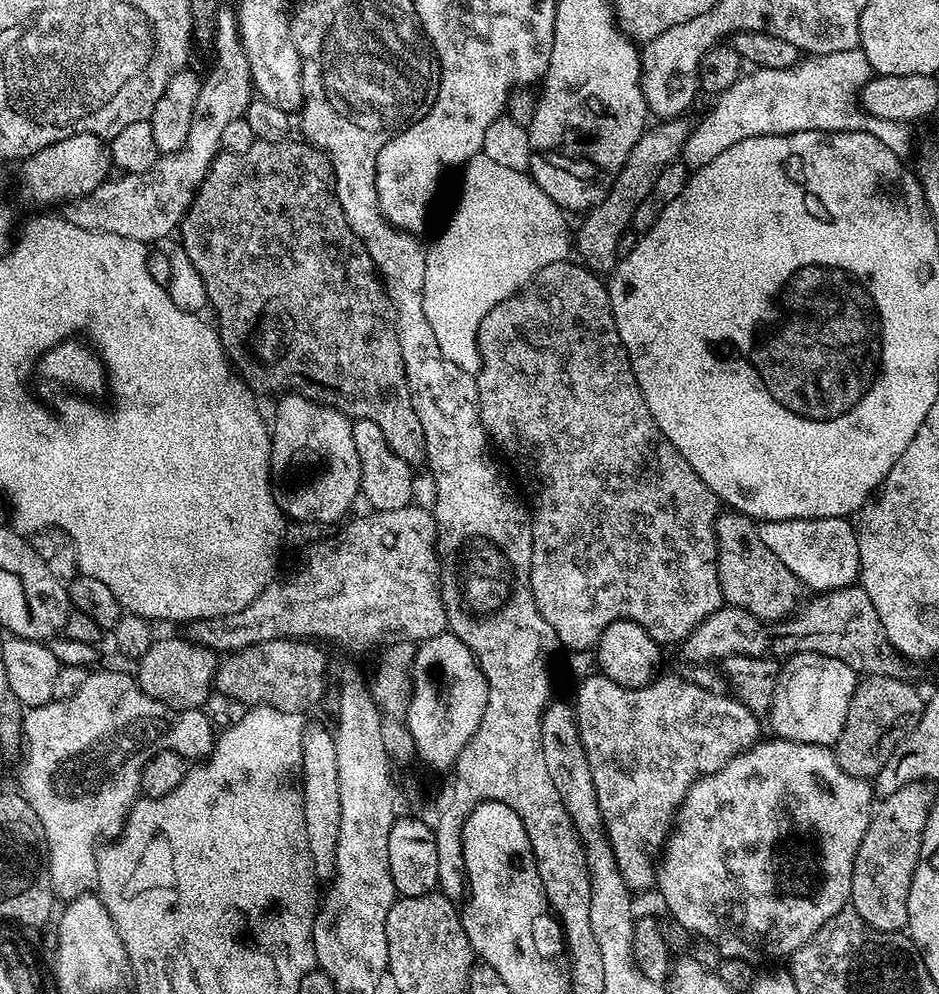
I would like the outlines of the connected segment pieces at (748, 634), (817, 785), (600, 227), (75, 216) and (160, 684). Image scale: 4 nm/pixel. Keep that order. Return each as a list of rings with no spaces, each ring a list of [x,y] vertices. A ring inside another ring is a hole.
[[[859,586],[851,588],[839,588],[833,592],[822,592],[811,597],[807,602],[788,617],[787,620],[769,622],[754,618],[741,608],[721,606],[717,612],[710,614],[695,628],[682,642],[682,648],[692,662],[723,662],[731,656],[767,656],[787,658],[796,656],[800,652],[813,652],[830,658],[838,658],[838,662],[846,662],[861,677],[865,676],[889,676],[890,678],[905,679],[909,674],[909,661],[896,651],[896,647],[886,638],[882,630],[882,622],[878,618],[878,610],[874,610],[874,602],[870,602],[870,594]]]
[[[779,738],[771,739],[753,744],[745,752],[740,752],[733,760],[726,762],[726,766],[722,766],[717,772],[701,775],[700,779],[692,785],[688,797],[684,800],[684,805],[676,814],[674,827],[662,849],[664,861],[661,859],[658,864],[658,889],[660,888],[660,896],[664,899],[669,914],[672,915],[671,919],[684,927],[692,936],[708,940],[721,952],[724,958],[738,958],[749,962],[756,962],[759,956],[791,957],[792,953],[799,950],[822,925],[830,922],[830,918],[834,918],[834,914],[838,914],[846,907],[851,894],[851,875],[854,874],[856,851],[863,840],[863,835],[866,834],[867,827],[870,826],[874,809],[873,785],[862,778],[854,778],[850,774],[846,774],[842,770],[842,766],[838,766],[836,753],[831,747],[823,744],[803,744]],[[788,802],[794,802],[794,804],[800,802],[808,810],[848,810],[848,828],[844,828],[844,822],[838,822],[838,828],[836,830],[832,828],[832,838],[826,846],[826,874],[828,874],[826,884],[824,884],[822,892],[816,896],[816,900],[808,900],[808,902],[806,900],[788,900],[788,898],[780,900],[774,896],[774,880],[770,876],[770,844],[772,844],[772,838],[776,838],[776,810],[778,810],[778,824],[780,824],[780,820],[782,820],[780,810]]]
[[[668,118],[657,128],[649,127],[638,138],[636,145],[626,158],[624,169],[616,175],[616,180],[612,183],[612,189],[606,194],[606,198],[598,206],[594,206],[589,211],[583,213],[580,229],[574,232],[574,248],[580,251],[579,259],[585,268],[591,268],[597,274],[611,273],[618,263],[616,251],[618,250],[618,238],[622,238],[624,232],[632,227],[634,210],[650,194],[652,183],[656,176],[667,164],[673,163],[681,155],[684,143],[690,133],[690,124],[687,119]]]
[[[221,6],[216,11],[216,25],[214,34],[210,41],[210,47],[216,51],[216,65],[200,81],[198,90],[198,102],[194,102],[194,118],[190,118],[190,137],[194,142],[189,143],[181,152],[175,153],[173,164],[158,162],[150,166],[150,170],[142,170],[142,174],[125,172],[115,178],[103,180],[90,194],[80,196],[77,200],[65,203],[62,208],[62,215],[66,222],[74,226],[82,226],[82,230],[98,230],[102,234],[122,234],[122,238],[134,238],[134,242],[142,242],[149,246],[155,245],[155,240],[167,241],[168,235],[175,233],[180,226],[180,219],[188,212],[192,205],[193,198],[212,165],[212,159],[221,151],[222,126],[234,122],[234,118],[243,116],[248,108],[248,103],[254,98],[252,86],[252,75],[250,74],[250,62],[246,58],[246,50],[240,41],[238,30],[238,18],[236,8]]]
[[[179,636],[153,639],[150,650],[135,665],[136,683],[150,698],[178,710],[203,709],[208,695],[213,695],[217,653]]]

